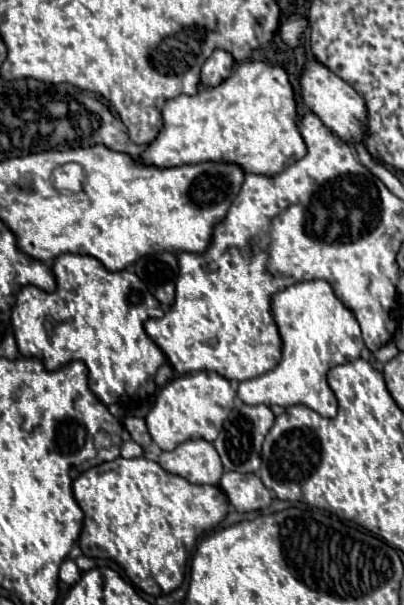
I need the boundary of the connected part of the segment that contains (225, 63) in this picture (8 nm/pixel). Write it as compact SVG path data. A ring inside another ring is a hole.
M214 50L212 56L202 66L202 74L200 74L202 84L206 84L206 86L222 84L230 76L232 66L234 66L234 60L232 60L232 56L228 52Z

